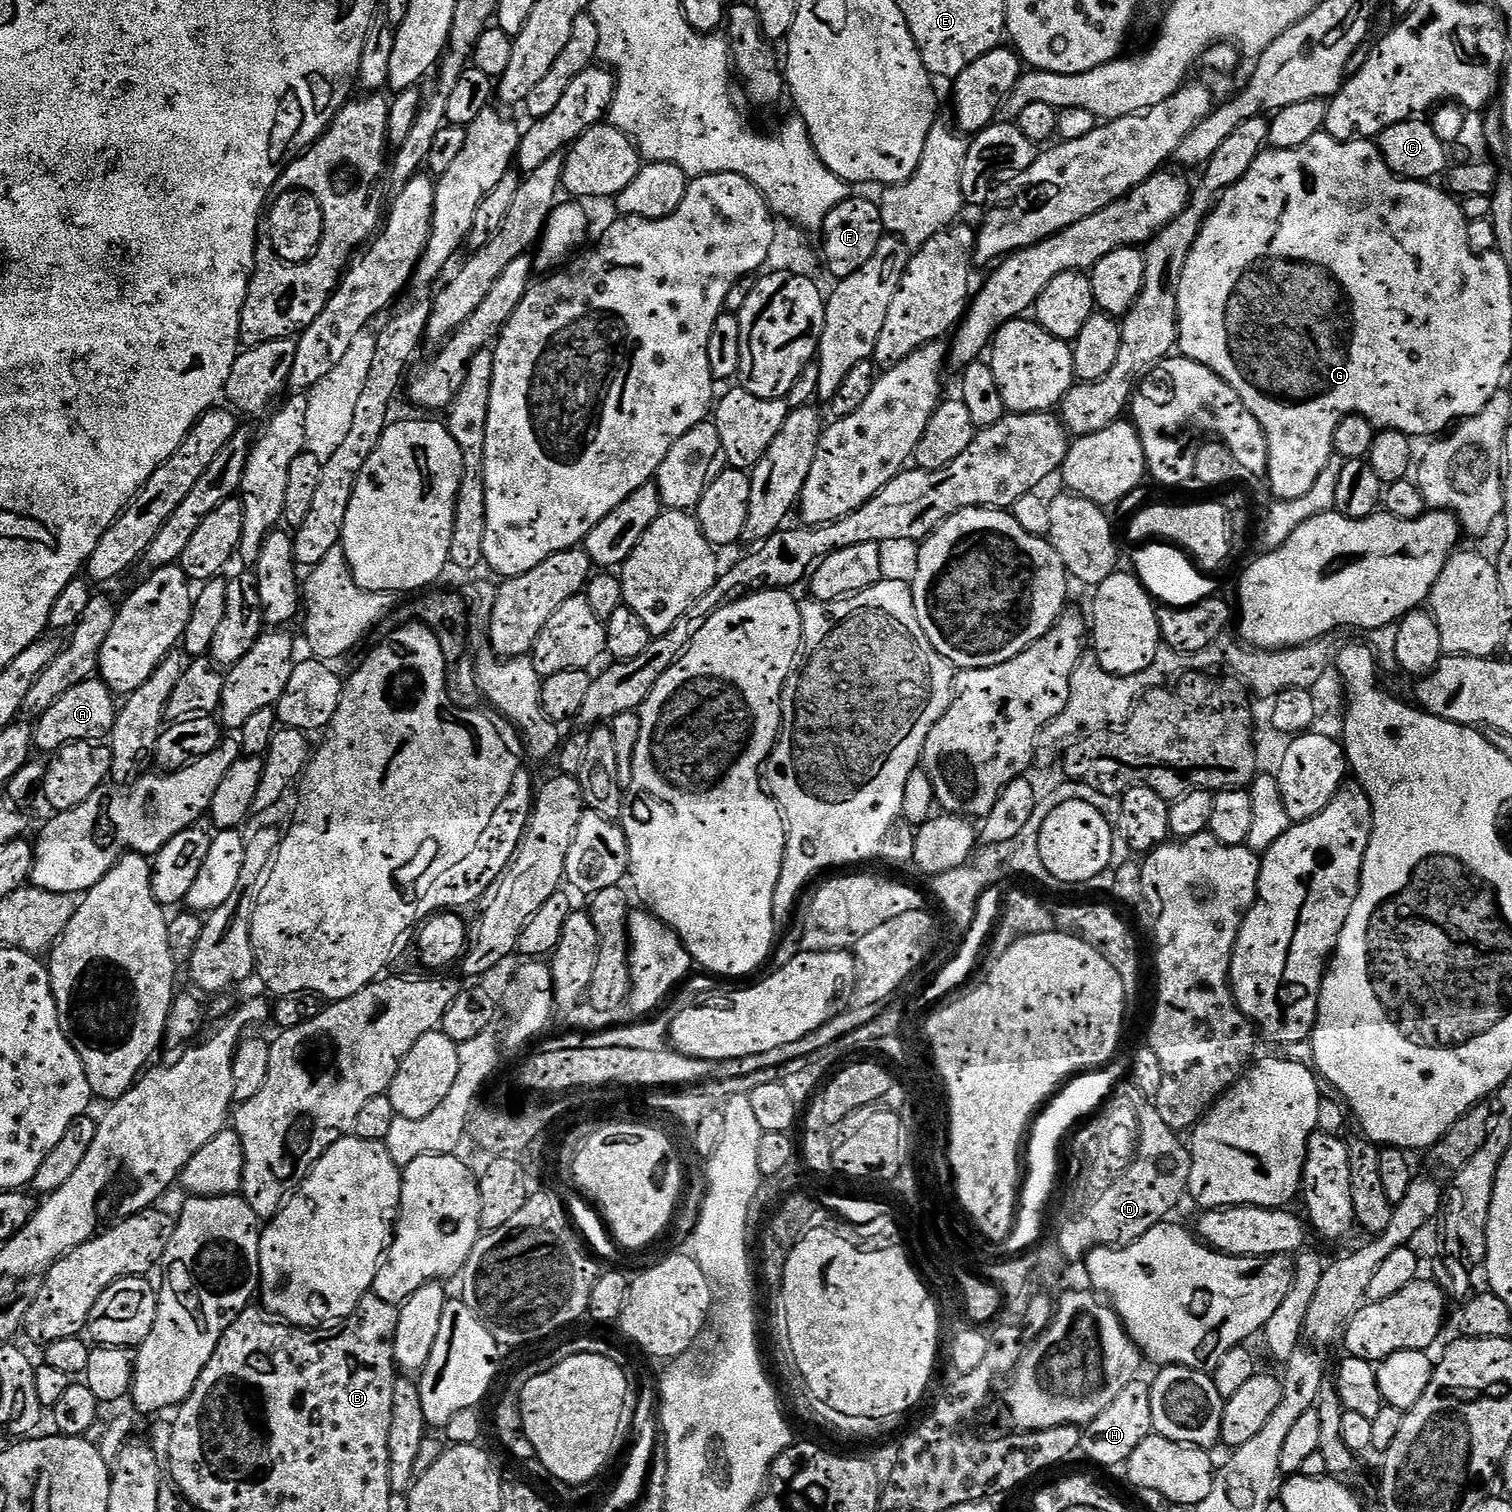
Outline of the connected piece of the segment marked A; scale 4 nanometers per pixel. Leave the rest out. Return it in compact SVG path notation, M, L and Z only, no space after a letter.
M93 678L86 682L78 682L46 714L42 714L34 724L34 744L37 749L40 748L47 754L55 754L60 748L65 748L67 744L73 744L79 740L99 741L111 733L116 713L118 711L117 697L106 687L104 681L99 678Z

